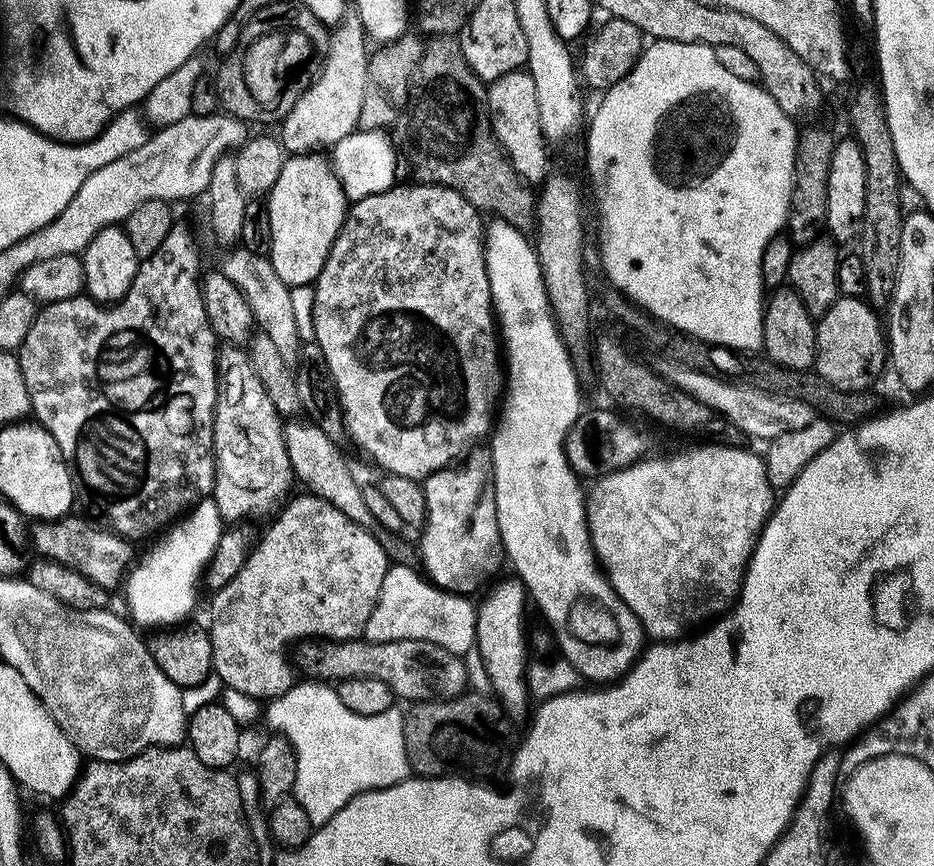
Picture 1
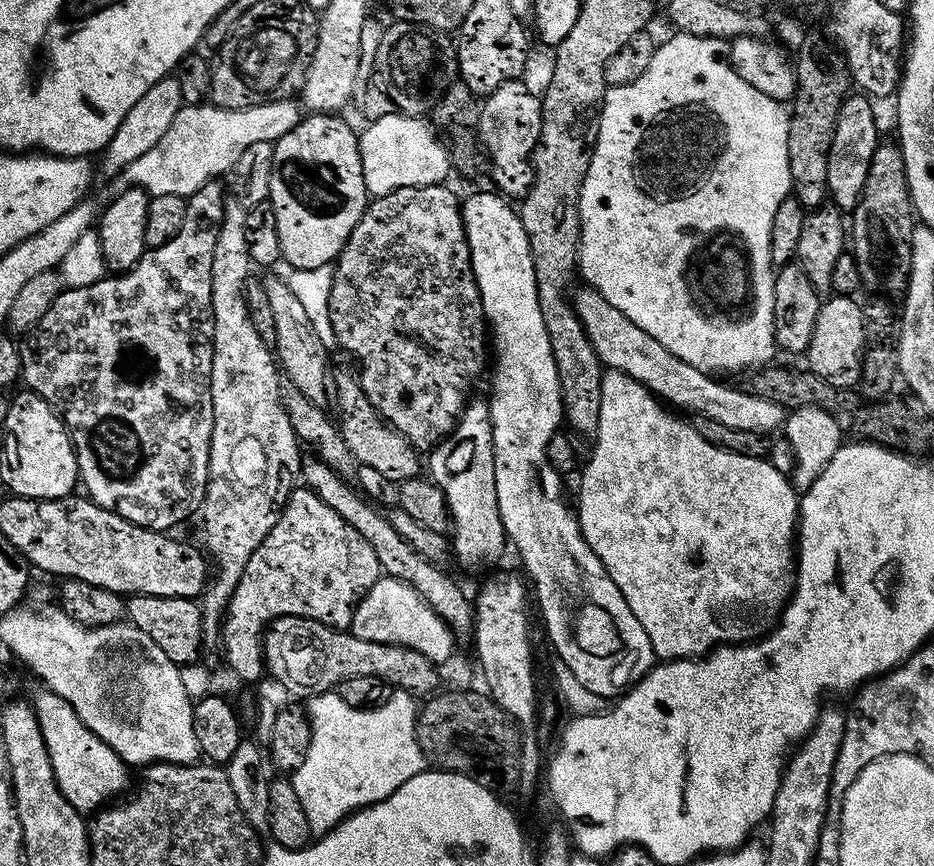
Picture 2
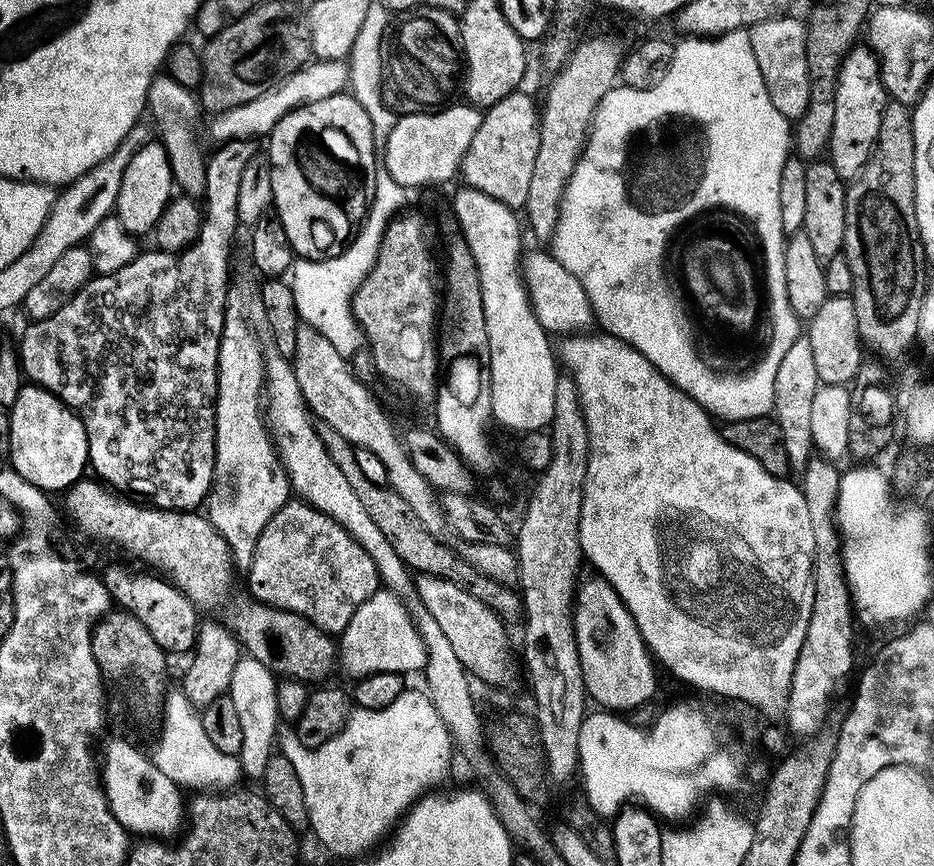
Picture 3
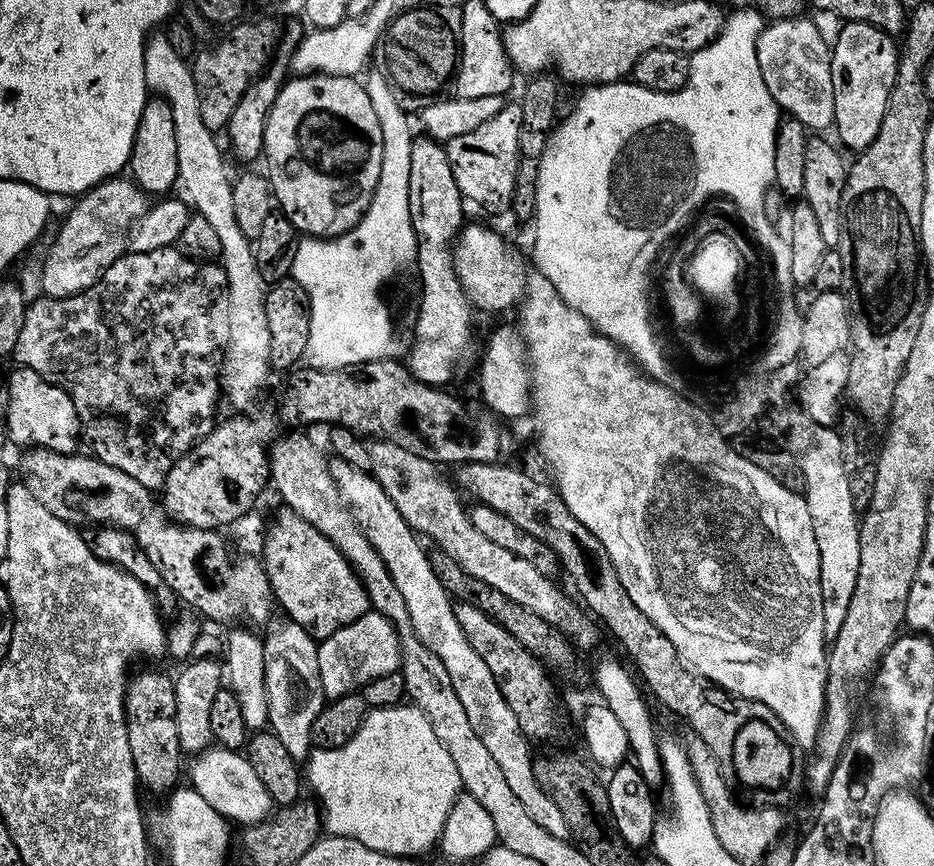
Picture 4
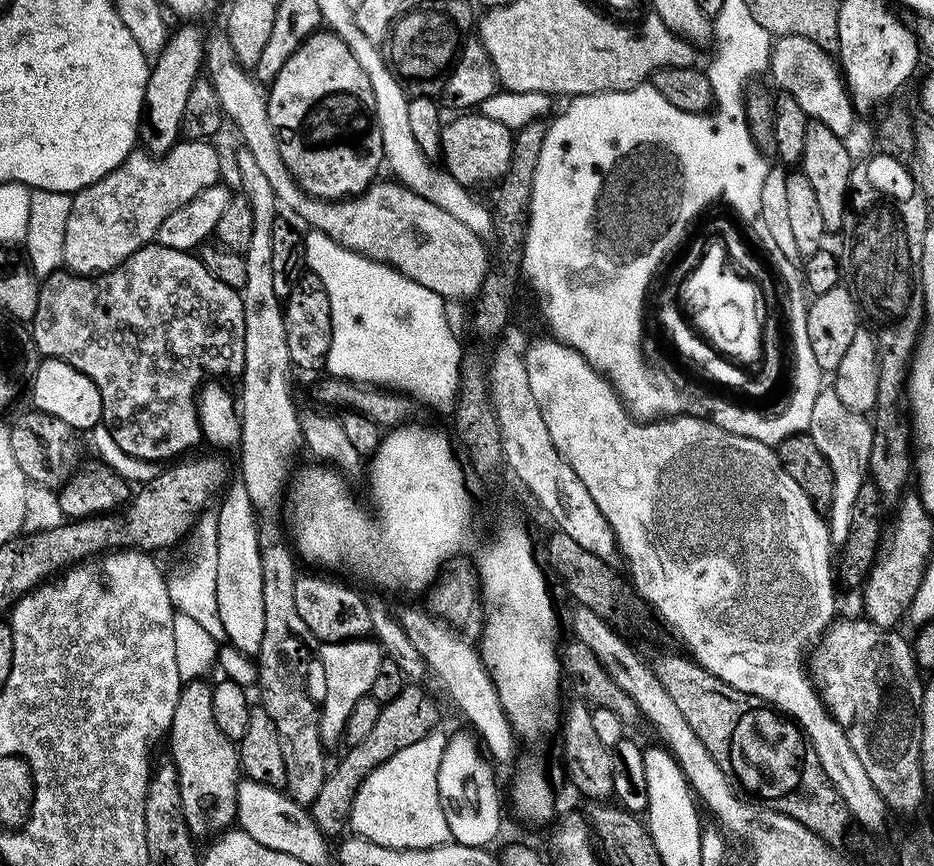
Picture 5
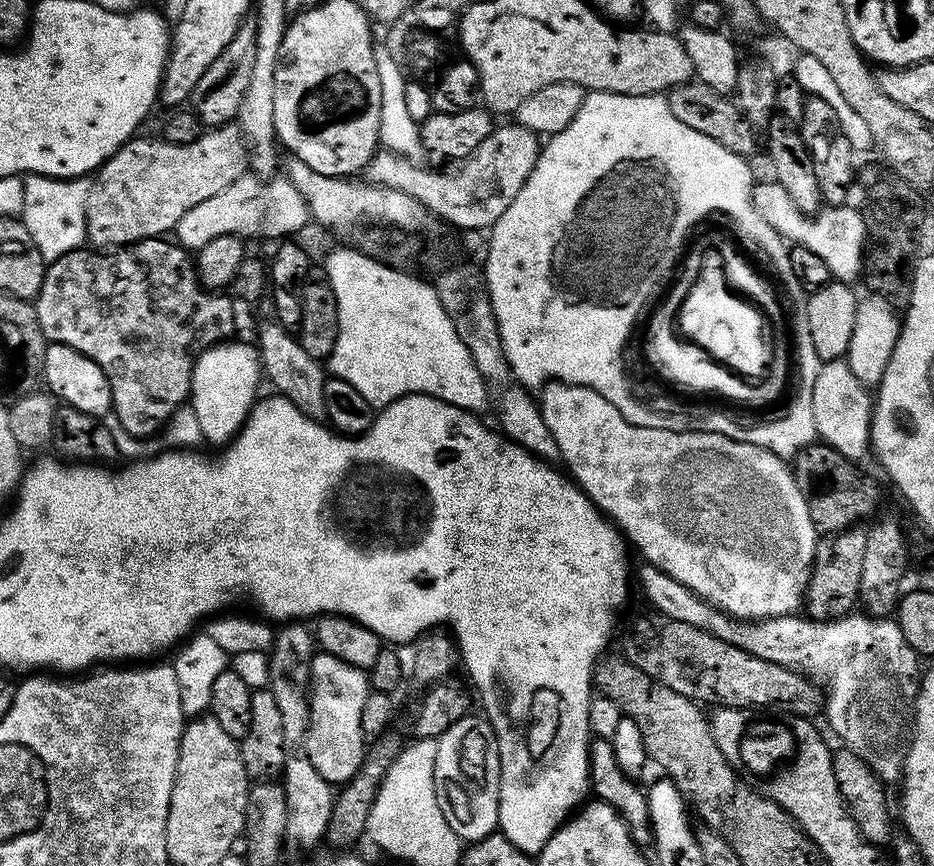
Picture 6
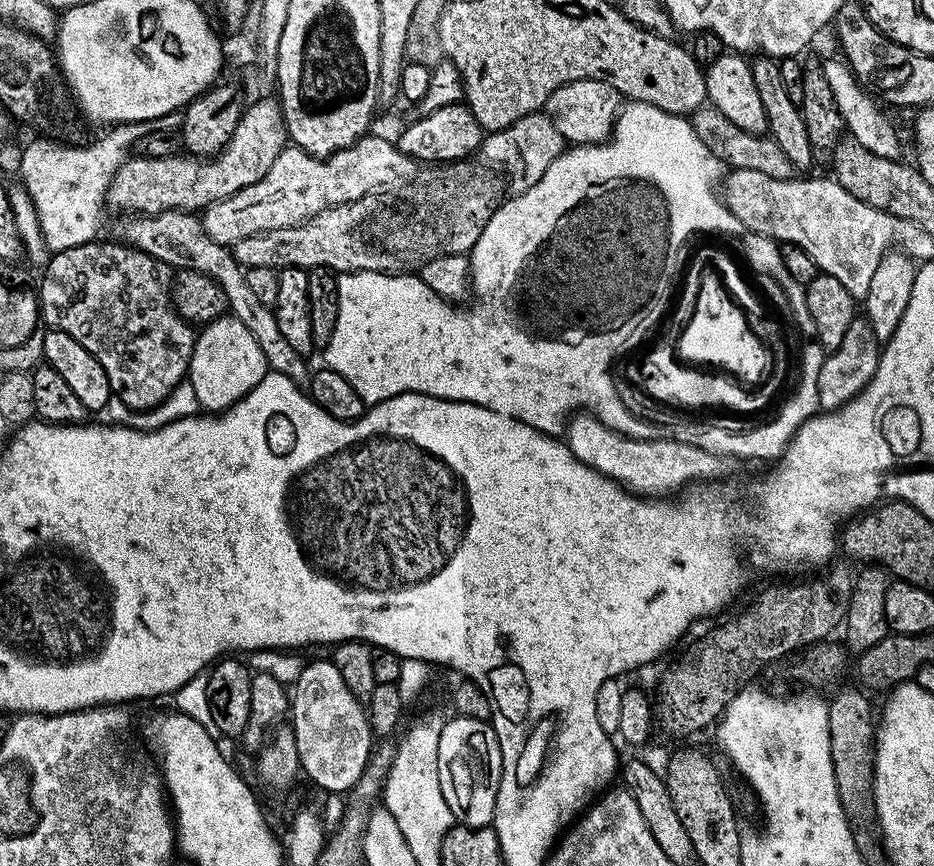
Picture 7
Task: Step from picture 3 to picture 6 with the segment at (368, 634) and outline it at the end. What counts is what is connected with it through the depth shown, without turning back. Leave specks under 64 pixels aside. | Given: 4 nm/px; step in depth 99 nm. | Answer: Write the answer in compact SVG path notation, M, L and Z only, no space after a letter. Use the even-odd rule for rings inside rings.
M317 651L311 660L309 726L305 734L305 752L322 778L332 786L343 786L358 771L366 749L362 734L362 705L370 691L368 673L350 666L334 654Z

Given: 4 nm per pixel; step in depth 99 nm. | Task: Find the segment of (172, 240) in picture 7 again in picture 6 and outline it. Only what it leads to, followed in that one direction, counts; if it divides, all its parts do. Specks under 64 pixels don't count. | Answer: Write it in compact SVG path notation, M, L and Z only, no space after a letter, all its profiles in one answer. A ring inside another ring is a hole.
M270 320L264 323L259 332L258 341L260 367L266 380L273 384L275 391L286 397L298 410L302 410L313 420L320 422L326 417L326 402L323 400L323 386L326 379L326 368L321 361L310 358L302 350L299 339L291 331L281 327L279 321Z

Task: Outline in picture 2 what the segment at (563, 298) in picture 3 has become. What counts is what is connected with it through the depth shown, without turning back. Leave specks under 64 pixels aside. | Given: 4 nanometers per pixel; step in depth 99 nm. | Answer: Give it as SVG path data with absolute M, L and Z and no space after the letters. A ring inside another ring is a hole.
M587 286L578 288L575 289L576 296L574 292L571 297L572 306L590 338L590 346L594 346L605 369L626 373L642 386L649 388L652 395L665 405L676 410L685 408L693 417L705 416L735 430L758 431L763 434L771 434L775 428L777 431L783 425L786 419L784 408L773 401L756 396L752 390L743 392L740 388L719 384L719 379L715 375L702 373L674 354L670 354L670 350L666 350L666 346L658 342L658 338L650 338L646 330L634 326L634 322L630 322L630 318L626 318L622 310L610 306L610 302L602 298L598 289Z

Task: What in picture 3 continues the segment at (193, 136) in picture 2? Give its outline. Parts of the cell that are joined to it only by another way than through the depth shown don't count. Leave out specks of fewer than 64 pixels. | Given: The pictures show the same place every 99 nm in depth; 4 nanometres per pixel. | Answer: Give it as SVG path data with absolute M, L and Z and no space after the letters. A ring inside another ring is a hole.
M321 59L311 61L304 68L288 76L283 83L276 85L266 94L252 99L250 103L232 107L230 111L217 113L211 119L213 121L210 124L210 134L216 142L266 136L272 132L273 126L293 108L337 96L347 87L347 82L348 65L345 61Z

